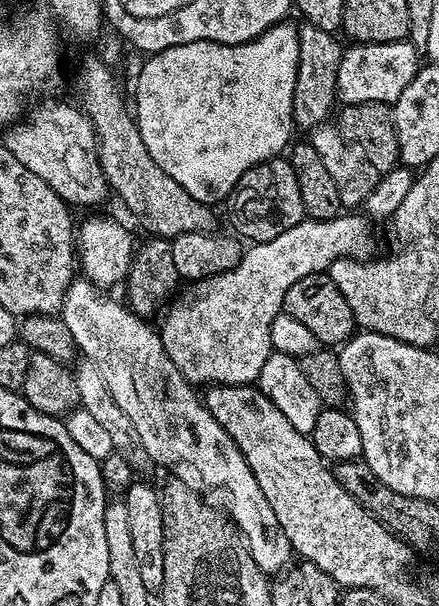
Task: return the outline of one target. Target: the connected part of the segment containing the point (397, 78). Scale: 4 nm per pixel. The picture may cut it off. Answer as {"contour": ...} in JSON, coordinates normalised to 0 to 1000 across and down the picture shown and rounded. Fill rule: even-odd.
{"contour":[[[923,64],[888,71],[852,71],[825,74],[802,71],[779,91],[779,104],[770,104],[770,144],[765,158],[784,173],[806,170],[852,170],[870,167],[900,170],[925,150],[925,144],[950,124],[961,107],[961,94],[945,74]]]}

